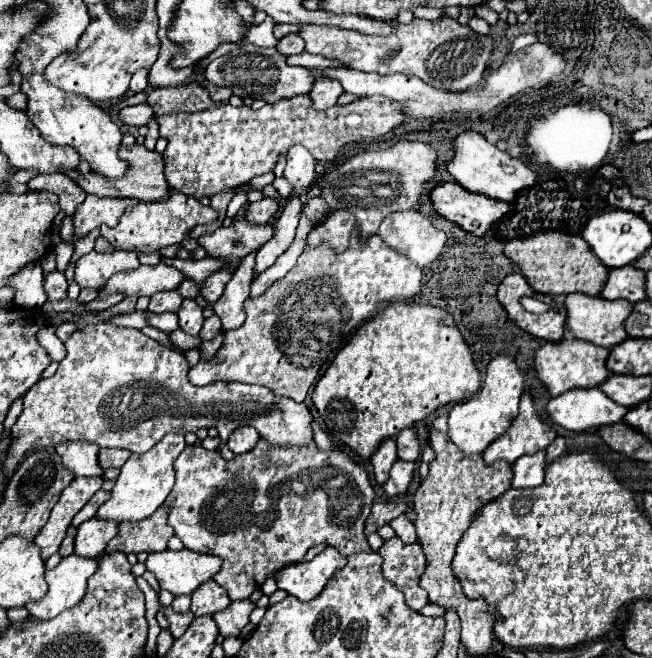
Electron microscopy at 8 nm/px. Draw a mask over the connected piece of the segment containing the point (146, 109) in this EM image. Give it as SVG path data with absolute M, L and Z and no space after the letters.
M148 104L122 108L120 110L120 120L128 126L146 126L152 120L152 108Z

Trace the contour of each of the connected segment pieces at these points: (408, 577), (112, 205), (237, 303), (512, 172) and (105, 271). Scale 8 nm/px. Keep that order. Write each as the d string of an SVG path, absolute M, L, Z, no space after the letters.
M398 536L386 540L378 554L384 558L382 574L406 596L406 604L412 610L420 610L428 604L428 596L418 586L418 580L426 568L426 556L418 542L404 544Z
M86 196L86 200L76 208L76 214L74 214L76 238L84 238L90 230L100 228L102 224L116 226L124 210L136 202L138 202L136 198Z
M251 252L250 256L240 264L232 280L226 284L226 290L222 298L214 304L214 312L222 320L222 328L230 330L234 328L234 322L244 322L244 300L248 298L250 284L252 284L252 268L255 266L257 252Z
M464 132L454 140L456 156L448 164L448 172L454 176L454 180L464 186L470 192L486 194L488 198L514 202L516 194L520 194L524 188L530 188L538 182L538 174L528 168L522 160L512 158L508 152L502 152L494 144L490 144L484 136L478 132Z
M116 250L112 254L90 252L78 260L74 280L78 282L80 288L102 290L106 282L112 278L112 274L128 272L134 270L136 266L140 266L140 262L138 262L138 254L134 252L126 252L126 250Z

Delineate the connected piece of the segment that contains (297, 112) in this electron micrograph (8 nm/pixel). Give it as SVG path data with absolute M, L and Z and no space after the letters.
M304 94L294 96L294 98L284 98L282 102L276 102L276 104L266 104L264 112L252 110L248 106L234 108L230 104L222 104L218 108L210 108L200 114L198 112L172 112L172 114L164 114L164 116L156 116L160 136L168 140L168 148L162 154L164 168L166 168L164 170L166 182L172 190L194 196L198 200L202 196L212 196L222 190L234 190L234 188L246 186L254 176L270 172L276 166L278 156L286 154L288 148L294 144L302 144L304 148L308 148L312 152L312 156L318 162L328 164L338 156L338 152L344 146L364 142L364 140L378 140L384 134L388 134L390 130L398 128L404 120L406 120L404 108L384 96L358 98L350 104L344 104L344 106L336 104L328 110L316 112L316 108L312 106L312 100Z

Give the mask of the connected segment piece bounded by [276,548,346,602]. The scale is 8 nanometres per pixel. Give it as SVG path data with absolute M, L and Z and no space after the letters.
M326 548L310 562L296 562L280 570L276 574L276 582L280 590L296 596L298 600L308 602L322 592L322 588L332 578L332 574L344 564L346 558L338 550Z

